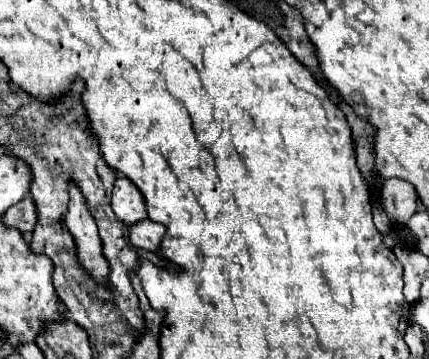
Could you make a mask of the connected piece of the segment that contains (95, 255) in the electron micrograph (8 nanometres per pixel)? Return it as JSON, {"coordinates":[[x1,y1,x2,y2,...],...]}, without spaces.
{"coordinates":[[73,182,69,184,69,194,71,194,69,212,63,216,63,222,69,228,71,236,75,238,79,266,85,268,85,272,99,284,107,284,109,264,101,252,103,246,97,234,97,224,87,208,87,202,81,190]]}

